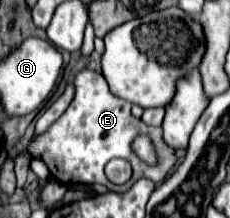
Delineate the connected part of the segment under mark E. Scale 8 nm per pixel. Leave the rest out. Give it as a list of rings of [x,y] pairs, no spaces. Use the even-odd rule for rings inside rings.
[[[88,68],[80,70],[74,78],[74,90],[76,92],[68,110],[42,136],[32,140],[28,146],[28,152],[34,158],[40,158],[46,162],[52,178],[56,178],[58,182],[66,186],[88,184],[88,186],[108,188],[112,192],[126,192],[140,178],[148,178],[160,184],[170,176],[176,164],[176,152],[162,140],[162,128],[148,126],[140,118],[134,118],[130,114],[132,104],[112,96],[100,72],[94,72]],[[142,132],[150,132],[152,142],[156,144],[156,152],[160,152],[160,164],[156,168],[148,168],[142,160],[138,160],[138,156],[134,156],[130,148],[136,134],[142,134]],[[112,158],[124,158],[132,164],[132,178],[122,186],[112,184],[104,174],[104,166]]]

